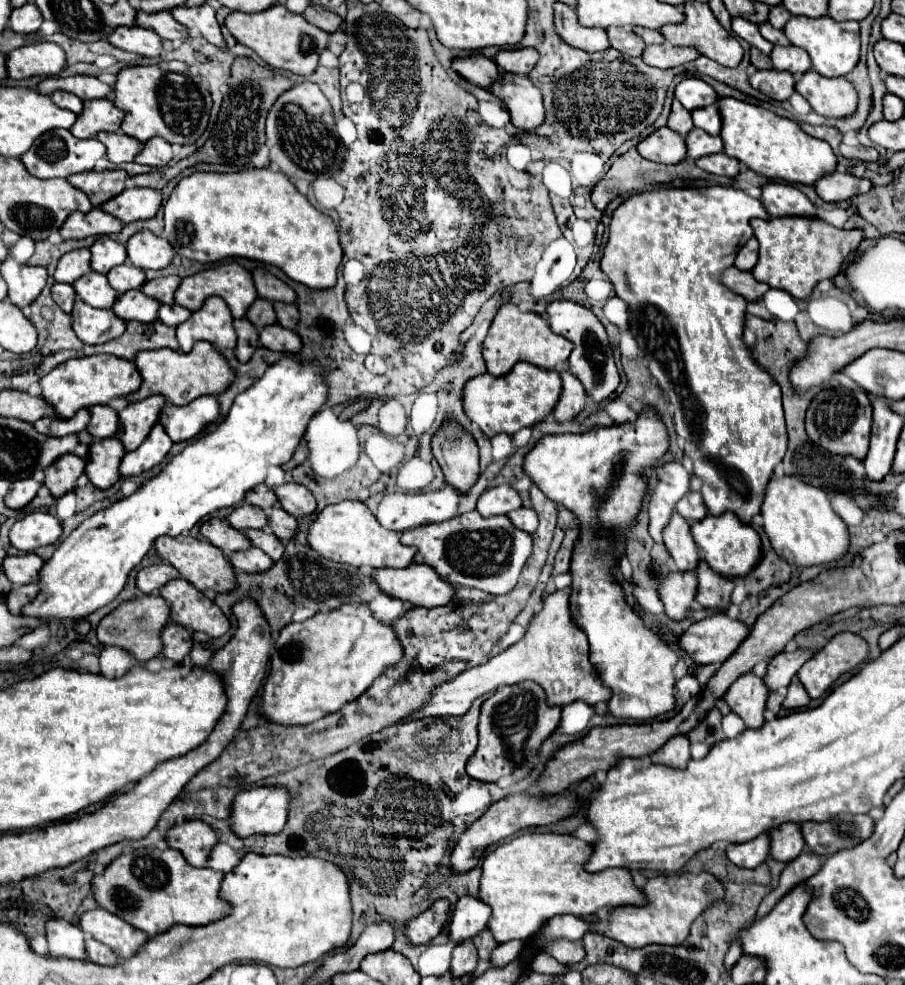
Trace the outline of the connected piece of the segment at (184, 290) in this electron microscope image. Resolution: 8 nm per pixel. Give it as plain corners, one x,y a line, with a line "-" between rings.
226,262
226,264
218,264
214,268
208,268
208,270
202,270
202,272
194,274
194,276
184,278
180,288
176,290
176,304
196,312
204,306
204,302
210,296
220,296
228,304
234,318
244,318
246,310
248,310
248,304
252,304
252,300
256,300
258,292
254,288
254,280
252,280
252,274
248,270
244,270
236,262

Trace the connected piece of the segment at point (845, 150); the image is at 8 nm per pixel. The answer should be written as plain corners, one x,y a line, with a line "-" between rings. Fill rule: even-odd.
840,144
840,154
848,160
858,160
858,162
878,162
880,160
880,154
874,148
866,148
866,146

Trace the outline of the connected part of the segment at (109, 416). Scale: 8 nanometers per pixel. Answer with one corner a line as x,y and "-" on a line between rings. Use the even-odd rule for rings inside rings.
90,406
90,422
88,432
94,438
112,438
118,432
118,414
110,406

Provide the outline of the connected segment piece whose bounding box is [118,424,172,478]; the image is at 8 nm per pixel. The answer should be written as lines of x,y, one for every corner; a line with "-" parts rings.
156,424
152,428
152,432
146,436
144,444
140,444
140,448
128,452
122,458
122,464
118,468
120,476
122,478
140,476
142,472
158,466
164,460
164,456
170,452
170,448
172,448
172,440
164,432
164,428
160,424

